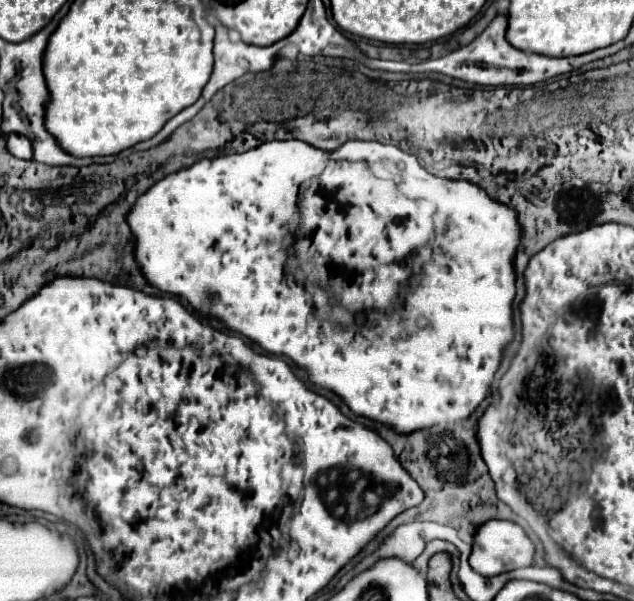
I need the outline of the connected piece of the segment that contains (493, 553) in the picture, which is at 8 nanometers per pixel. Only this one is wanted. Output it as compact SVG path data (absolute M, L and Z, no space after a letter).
M494 519L494 521L488 521L482 527L478 527L478 531L474 535L474 549L470 555L470 565L476 573L480 573L484 577L494 577L494 575L500 575L506 571L534 565L534 553L536 553L536 547L520 525L516 525L512 521Z

